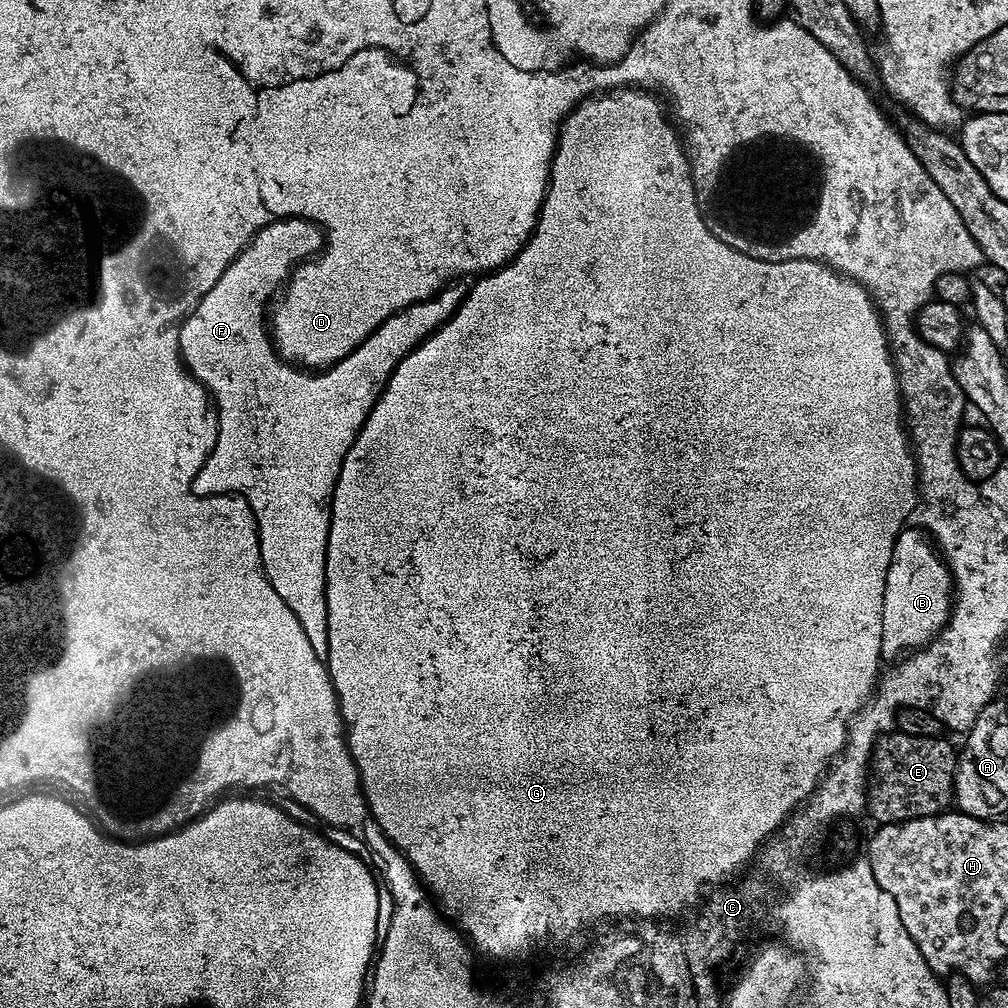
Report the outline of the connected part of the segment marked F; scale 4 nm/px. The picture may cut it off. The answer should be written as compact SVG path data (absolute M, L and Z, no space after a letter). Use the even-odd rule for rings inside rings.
M284 217L282 220L272 221L252 236L251 242L236 256L234 262L223 271L222 278L212 281L212 296L208 296L208 299L204 300L196 315L192 320L189 320L187 328L184 328L183 334L184 352L188 357L188 361L184 364L185 367L192 370L198 364L212 364L210 400L222 402L222 423L224 424L222 446L216 448L216 455L208 459L207 467L203 469L203 472L200 472L200 480L196 480L196 488L240 488L240 492L248 492L248 496L252 496L252 504L256 504L256 516L262 518L264 560L270 562L270 572L267 575L272 576L272 584L279 586L280 593L286 594L289 606L296 608L294 618L298 618L298 622L306 634L306 642L310 642L310 646L314 646L314 654L318 654L320 660L326 658L326 622L328 621L324 592L320 591L320 586L324 584L324 576L320 574L320 554L324 552L324 528L328 528L328 508L324 508L324 500L328 500L328 488L332 488L332 476L336 476L336 464L340 464L340 456L344 456L344 448L350 447L356 441L360 427L366 422L370 410L376 404L376 399L380 396L381 390L384 389L384 383L389 380L389 376L397 368L398 362L456 312L457 306L464 301L469 289L469 285L465 281L453 281L432 298L420 303L412 303L410 306L404 307L402 311L395 312L386 322L382 322L381 326L376 327L374 333L368 335L353 352L346 354L346 358L342 358L331 368L316 370L311 376L304 376L284 367L284 364L280 364L279 360L276 360L276 357L272 354L272 350L268 346L270 341L265 340L264 332L261 332L261 304L264 304L264 299L267 299L268 292L279 289L289 279L296 264L317 255L323 249L323 245L323 229L312 220L300 217ZM288 508L308 508L308 512L288 512Z

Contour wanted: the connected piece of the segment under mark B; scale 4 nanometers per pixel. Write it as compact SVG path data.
M905 527L896 539L883 594L881 655L893 660L927 647L947 624L954 603L954 585L948 564L929 533L912 527Z

